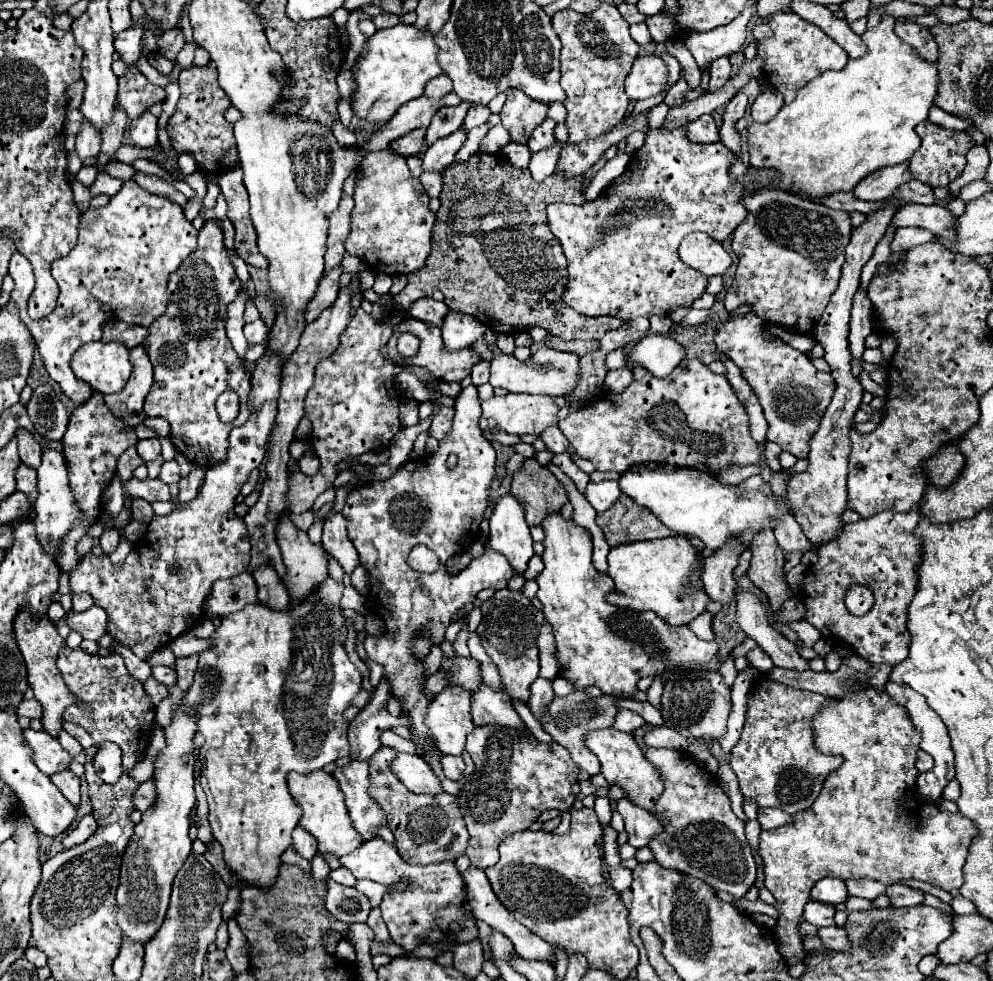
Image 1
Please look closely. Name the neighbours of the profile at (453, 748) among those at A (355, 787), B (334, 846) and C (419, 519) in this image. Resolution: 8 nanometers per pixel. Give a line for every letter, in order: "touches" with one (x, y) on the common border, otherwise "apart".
A: apart
B: apart
C: touches (425, 724)

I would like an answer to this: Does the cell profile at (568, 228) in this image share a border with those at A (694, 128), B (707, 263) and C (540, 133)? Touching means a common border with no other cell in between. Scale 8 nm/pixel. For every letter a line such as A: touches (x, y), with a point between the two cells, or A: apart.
A: touches (698, 142)
B: touches (684, 262)
C: apart

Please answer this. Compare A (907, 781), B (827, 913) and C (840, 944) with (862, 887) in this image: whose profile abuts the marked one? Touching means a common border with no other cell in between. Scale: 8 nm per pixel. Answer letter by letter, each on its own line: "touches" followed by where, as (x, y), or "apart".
A: touches (869, 878)
B: apart
C: apart

